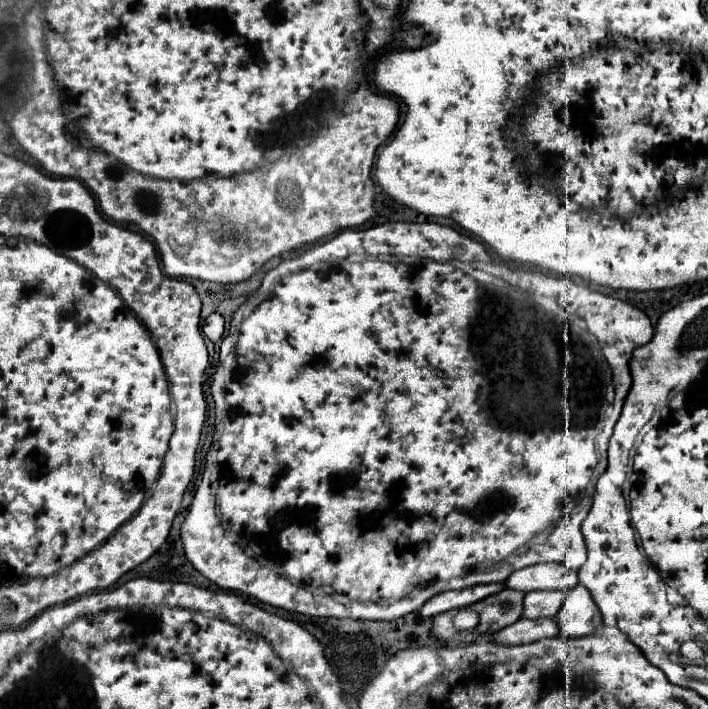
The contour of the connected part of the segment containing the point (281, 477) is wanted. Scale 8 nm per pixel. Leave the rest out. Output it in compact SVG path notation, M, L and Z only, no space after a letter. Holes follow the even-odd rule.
M388 222L366 230L344 229L328 242L304 252L298 258L284 260L280 266L270 270L260 286L262 294L258 288L246 300L246 304L242 304L240 310L234 313L232 328L236 328L238 332L236 364L232 368L230 380L222 386L222 398L220 398L220 374L214 376L212 396L216 402L218 436L214 440L214 448L208 452L202 484L196 490L190 514L182 524L182 542L186 558L202 576L218 584L222 590L252 596L264 604L306 616L391 621L418 611L434 594L440 594L444 590L462 590L476 584L504 582L512 572L524 566L540 562L562 562L578 570L584 564L586 542L582 538L580 524L590 510L598 478L607 468L609 439L632 384L628 370L632 350L652 340L654 334L652 324L642 310L602 292L594 291L588 284L580 284L578 280L584 280L580 276L564 276L536 266L500 262L492 246L482 242L476 234L465 231L456 232L450 226L430 222L424 224ZM350 254L364 256L364 262L352 264L346 262ZM478 254L490 254L494 258L494 274L490 272L490 266L486 266L488 270L480 270L468 264L478 262ZM506 276L514 276L514 286L508 284ZM540 306L560 316L560 324L544 324L544 316L548 316L548 312L540 312ZM596 338L600 340L604 356L600 354ZM489 395L492 408L498 408L494 412L500 412L500 422L494 418L489 408ZM605 397L612 397L613 401L609 403Z

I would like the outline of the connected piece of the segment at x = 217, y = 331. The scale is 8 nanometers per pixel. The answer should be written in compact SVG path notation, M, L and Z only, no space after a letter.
M212 312L212 314L206 318L206 322L202 324L202 332L204 332L212 342L220 340L220 336L224 334L224 318L222 318L218 312Z

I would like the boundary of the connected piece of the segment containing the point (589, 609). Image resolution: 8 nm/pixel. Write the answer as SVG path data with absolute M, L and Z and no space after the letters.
M578 584L566 594L566 602L558 612L560 636L584 636L602 624L600 610L590 592Z

